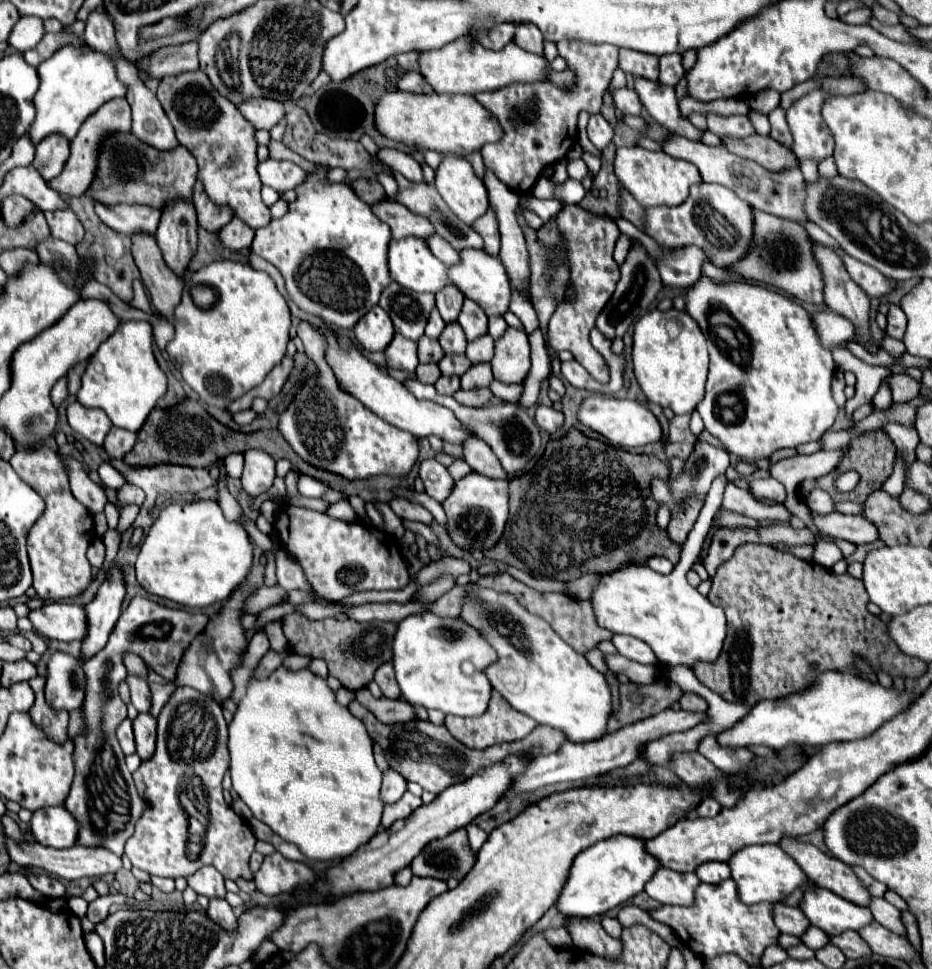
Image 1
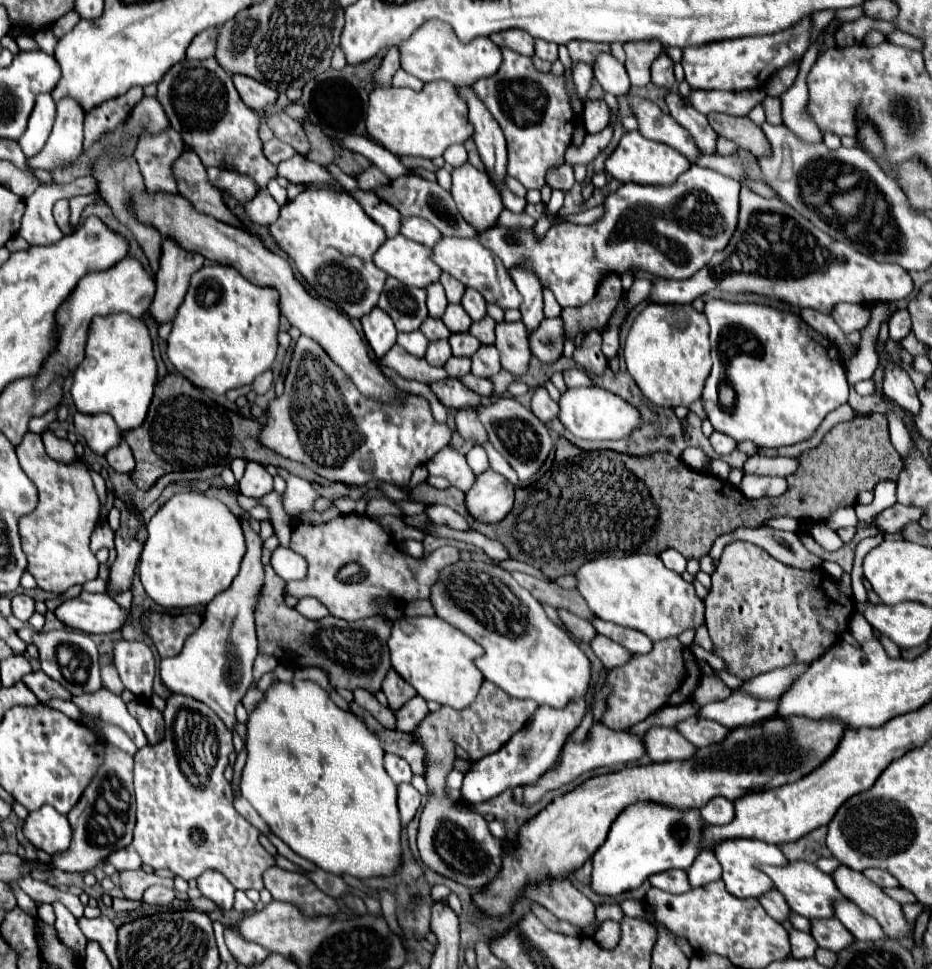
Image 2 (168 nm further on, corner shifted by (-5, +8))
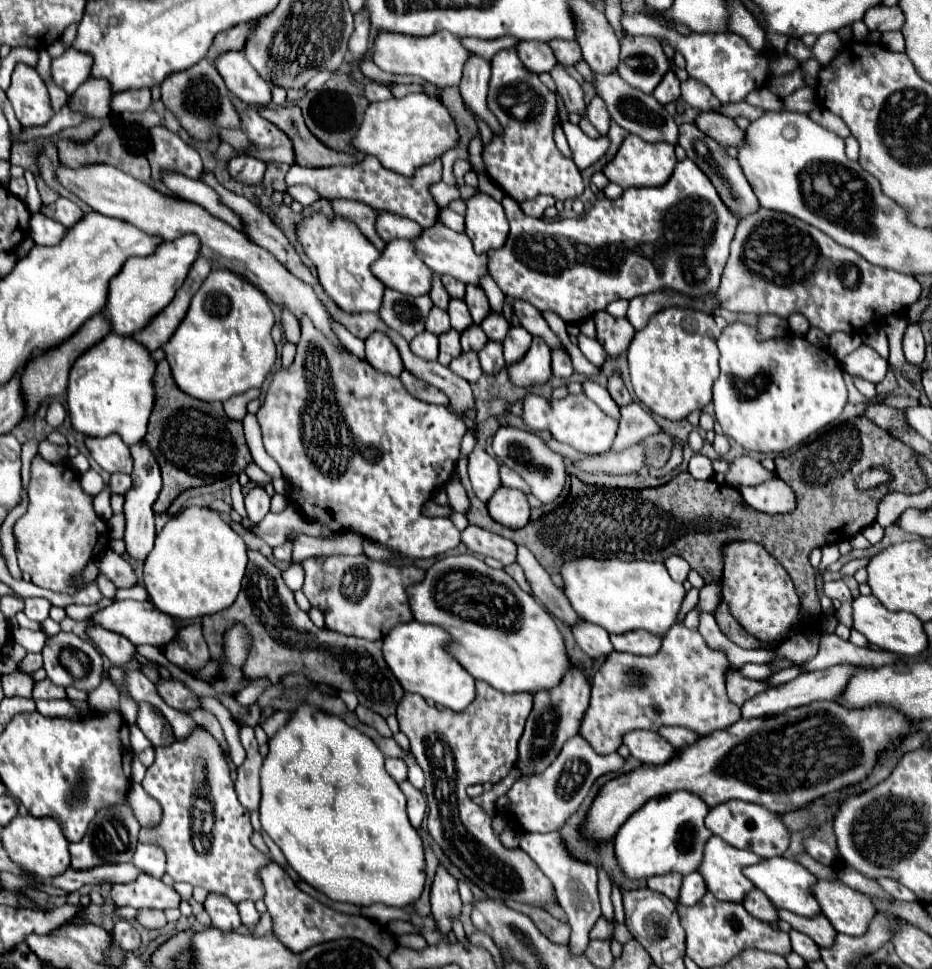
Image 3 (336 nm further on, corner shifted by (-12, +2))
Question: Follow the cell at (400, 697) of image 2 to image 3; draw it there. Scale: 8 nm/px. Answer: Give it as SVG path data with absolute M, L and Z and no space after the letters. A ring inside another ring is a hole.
M488 683L478 685L478 691L482 695L462 713L452 709L438 711L416 693L404 693L404 701L400 701L396 709L400 731L410 739L410 751L426 775L428 831L452 865L490 899L506 901L510 897L542 909L546 905L558 905L552 881L522 849L506 849L492 831L492 817L466 795L468 785L500 781L510 773L518 757L516 745L532 711L534 697L528 693L506 695Z

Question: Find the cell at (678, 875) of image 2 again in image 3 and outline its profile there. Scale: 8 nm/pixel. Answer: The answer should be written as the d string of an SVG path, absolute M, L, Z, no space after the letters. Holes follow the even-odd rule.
M668 873L668 875L658 875L648 879L648 889L666 895L674 903L676 897L680 897L680 885L682 885L682 875L678 873Z

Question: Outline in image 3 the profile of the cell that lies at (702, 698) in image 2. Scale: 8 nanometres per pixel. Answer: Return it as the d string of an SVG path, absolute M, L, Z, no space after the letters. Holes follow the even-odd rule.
M728 671L726 689L728 689L728 699L740 707L744 701L748 701L752 697L752 693L760 693L760 691L768 689L768 685L762 681L746 679L738 671Z

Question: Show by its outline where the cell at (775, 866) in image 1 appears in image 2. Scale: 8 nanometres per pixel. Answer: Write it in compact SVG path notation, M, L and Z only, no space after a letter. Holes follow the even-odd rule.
M725 839L721 843L715 843L713 855L717 857L717 861L723 867L721 879L725 883L725 889L739 899L757 897L757 895L763 895L765 891L773 889L773 883L769 883L769 877L763 871L759 871L757 865L761 865L761 863L767 863L767 865L787 863L787 857L779 851L777 845L771 845L771 843L765 843L759 839Z

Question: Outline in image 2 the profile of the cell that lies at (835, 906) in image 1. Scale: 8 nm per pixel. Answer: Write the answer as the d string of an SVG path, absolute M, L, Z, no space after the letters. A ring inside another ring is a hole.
M789 861L783 867L771 867L771 865L763 865L759 867L765 875L769 875L769 879L773 881L775 889L785 897L787 905L791 911L807 917L807 919L819 919L819 917L833 917L833 911L829 911L829 903L833 903L833 899L843 899L843 893L835 887L833 877L819 871L813 863L807 861Z

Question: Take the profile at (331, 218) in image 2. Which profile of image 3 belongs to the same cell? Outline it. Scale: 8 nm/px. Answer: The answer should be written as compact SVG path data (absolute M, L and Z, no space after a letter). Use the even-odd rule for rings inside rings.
M312 213L304 217L296 227L296 237L306 257L316 267L316 277L328 297L348 313L378 313L384 297L384 283L372 275L370 267L380 257L380 251L348 221L348 217L326 217L324 213Z

